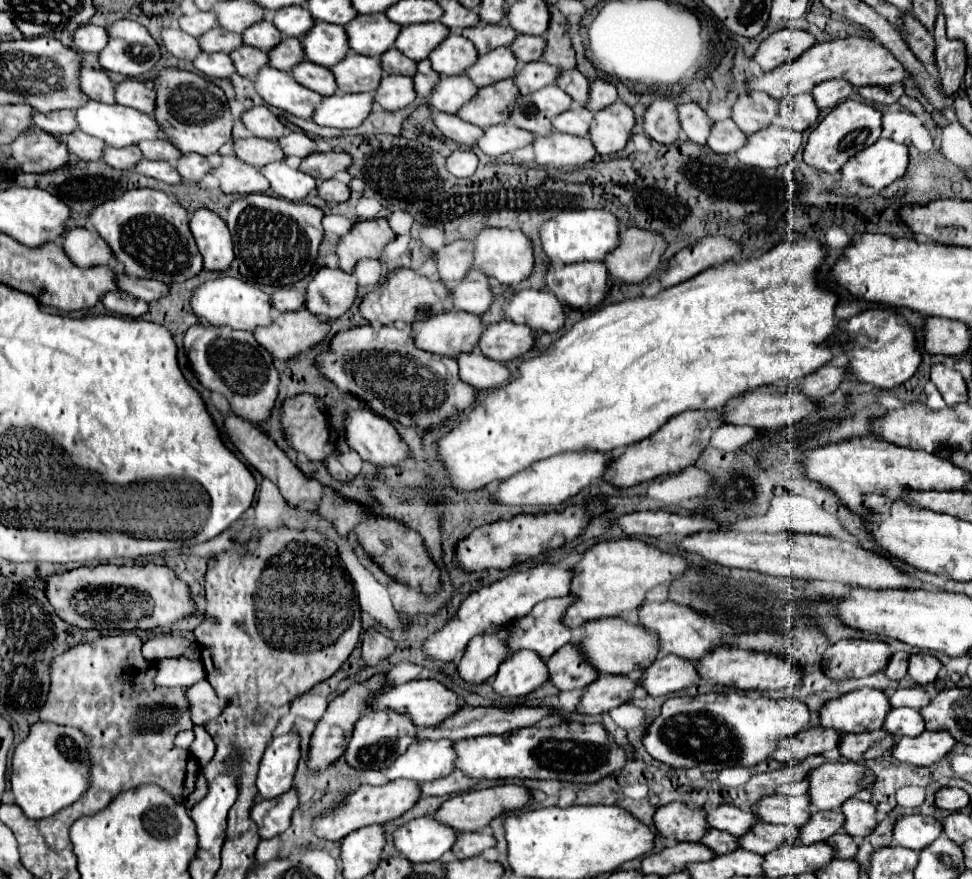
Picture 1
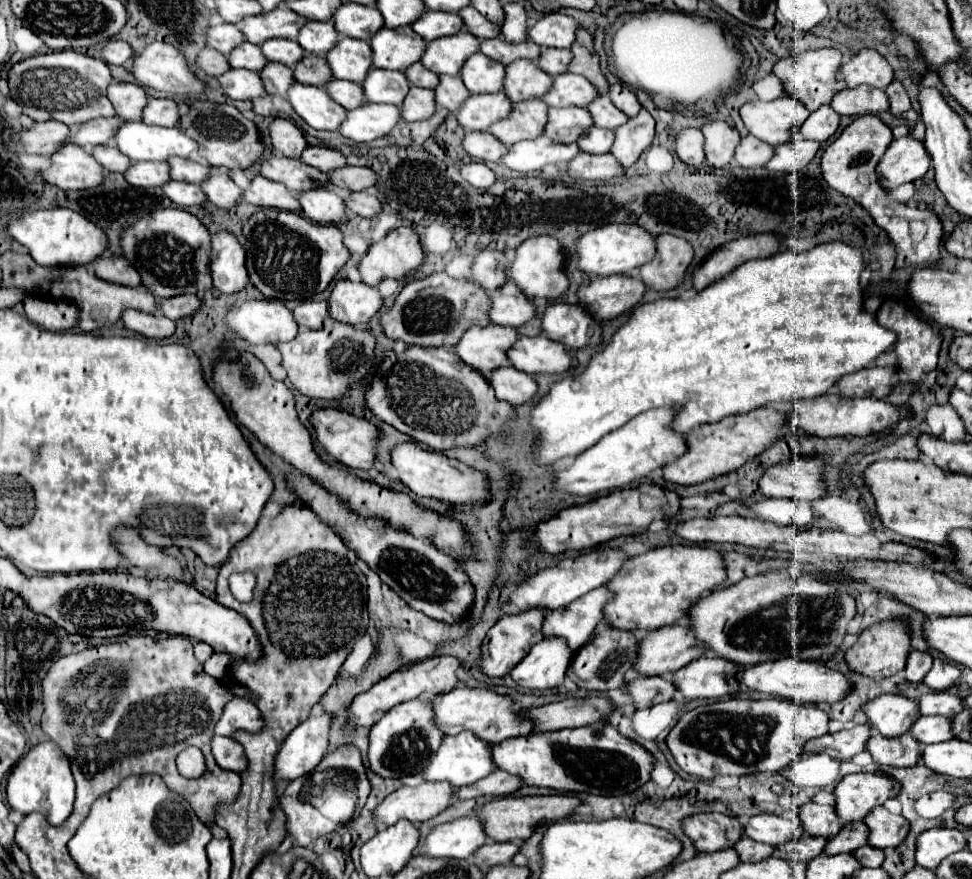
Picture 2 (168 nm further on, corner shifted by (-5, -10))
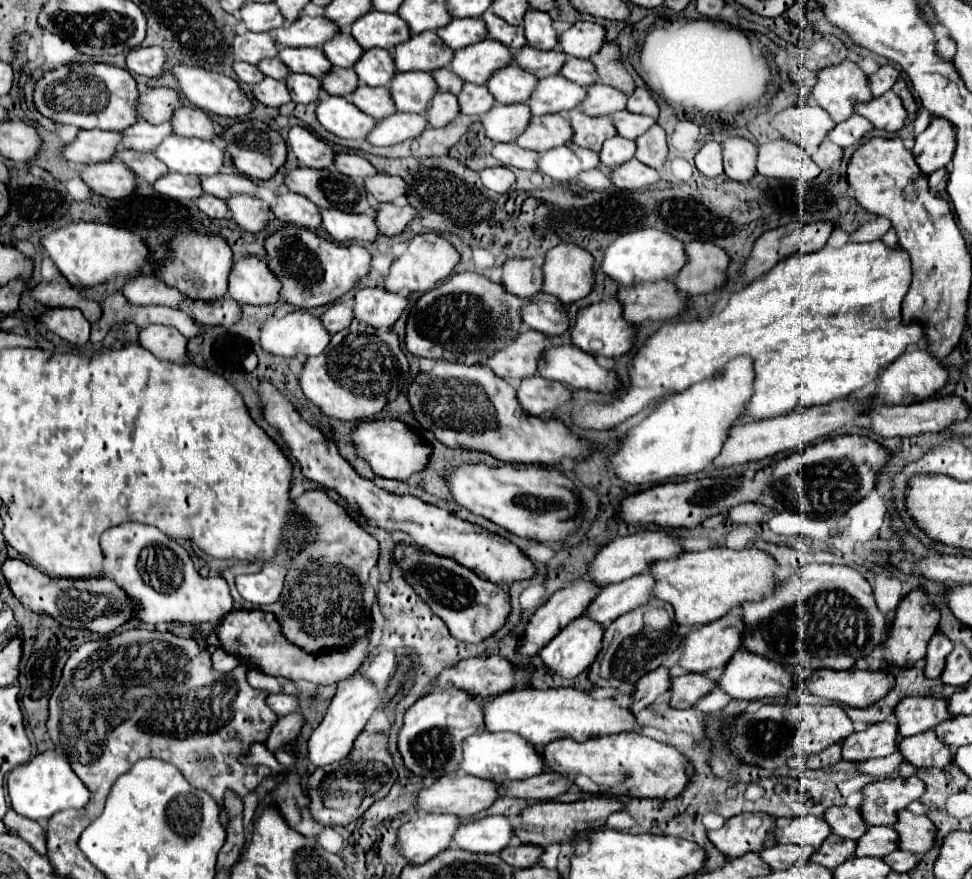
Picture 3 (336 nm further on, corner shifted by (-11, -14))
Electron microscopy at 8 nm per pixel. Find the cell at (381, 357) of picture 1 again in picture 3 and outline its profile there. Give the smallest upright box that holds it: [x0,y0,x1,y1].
[407,360,589,464]

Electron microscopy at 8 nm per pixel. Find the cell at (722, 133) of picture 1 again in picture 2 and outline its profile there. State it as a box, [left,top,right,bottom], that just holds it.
[735,134,773,168]

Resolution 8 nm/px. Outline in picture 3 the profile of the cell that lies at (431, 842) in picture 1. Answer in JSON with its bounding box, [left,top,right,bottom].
[451,816,513,854]

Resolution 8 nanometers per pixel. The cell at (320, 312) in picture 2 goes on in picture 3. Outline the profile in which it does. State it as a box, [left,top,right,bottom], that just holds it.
[319,302,351,334]

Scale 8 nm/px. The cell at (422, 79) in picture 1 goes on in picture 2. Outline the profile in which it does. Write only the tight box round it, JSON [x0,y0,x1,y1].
[435,76,471,112]

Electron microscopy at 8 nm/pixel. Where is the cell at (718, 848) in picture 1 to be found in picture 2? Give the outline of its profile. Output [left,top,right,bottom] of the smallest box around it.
[733,838,775,862]

